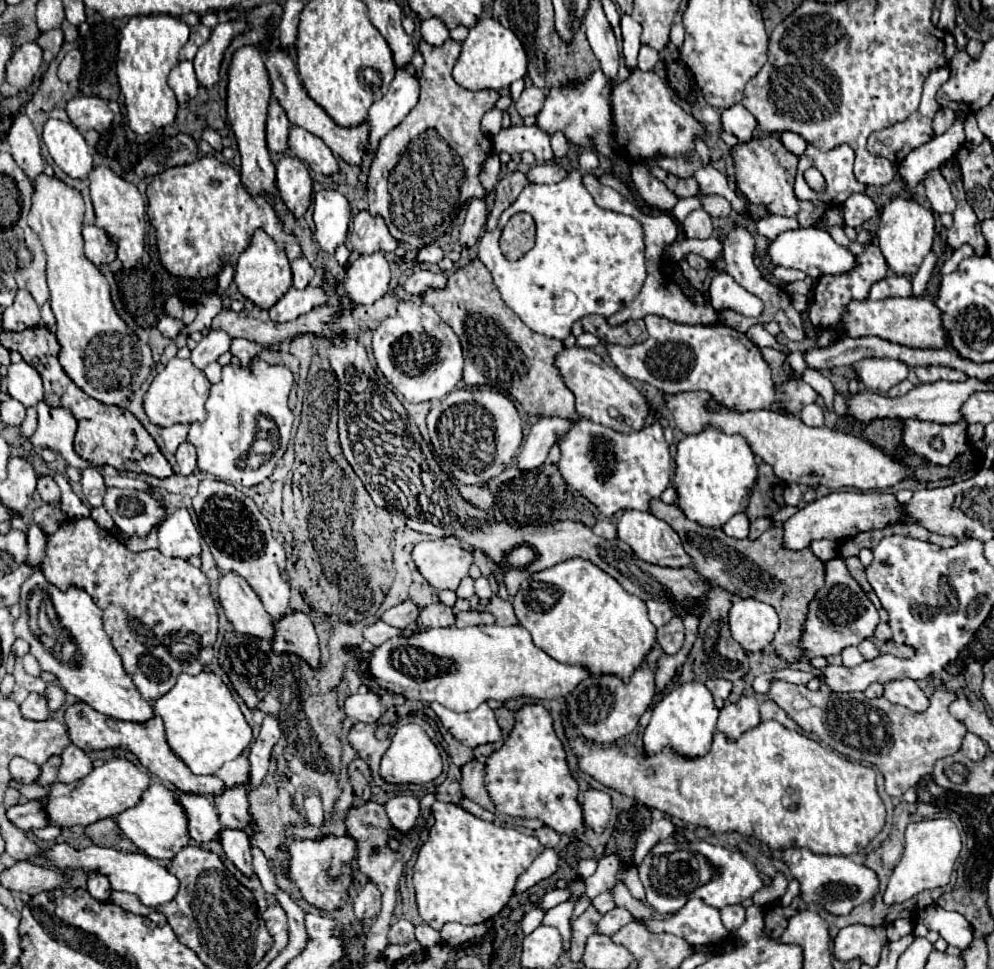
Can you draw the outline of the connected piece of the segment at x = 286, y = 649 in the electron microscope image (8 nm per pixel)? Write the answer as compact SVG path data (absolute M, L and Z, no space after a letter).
M291 612L281 622L275 622L273 638L275 654L295 654L303 658L311 668L319 666L319 640L313 622L301 614Z

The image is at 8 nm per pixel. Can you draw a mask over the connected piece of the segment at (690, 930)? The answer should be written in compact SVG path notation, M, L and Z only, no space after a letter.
M701 898L689 900L679 912L665 919L645 923L651 932L669 932L689 944L709 944L727 938L727 928L719 918L719 910L705 904Z

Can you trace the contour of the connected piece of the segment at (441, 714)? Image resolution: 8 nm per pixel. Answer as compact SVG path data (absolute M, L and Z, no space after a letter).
M431 702L429 706L443 722L443 726L465 746L475 748L481 744L495 744L503 738L495 712L487 704L481 704L473 712L465 712L465 714L457 714L437 702Z

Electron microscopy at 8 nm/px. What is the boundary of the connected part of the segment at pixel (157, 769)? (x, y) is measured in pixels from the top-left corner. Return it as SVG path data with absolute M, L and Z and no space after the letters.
M77 702L71 708L67 708L67 712L65 712L65 724L69 728L71 742L77 744L81 750L125 748L125 750L133 752L139 758L139 762L151 774L155 774L161 782L165 782L165 786L171 784L171 786L175 786L181 792L201 794L201 796L219 796L219 794L225 792L223 780L219 780L217 776L197 776L197 774L193 774L189 770L189 766L185 766L185 762L181 762L181 758L167 744L163 722L161 722L159 716L155 716L153 722L145 722L145 726L141 726L141 724L133 724L133 722L121 722L121 720L107 718L107 716L95 712L85 702Z

